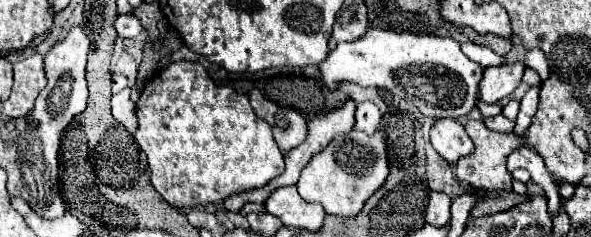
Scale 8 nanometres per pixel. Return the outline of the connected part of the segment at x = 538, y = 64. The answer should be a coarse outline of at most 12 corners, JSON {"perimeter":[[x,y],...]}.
{"perimeter":[[527,50],[523,62],[545,80],[549,66],[541,50]]}

